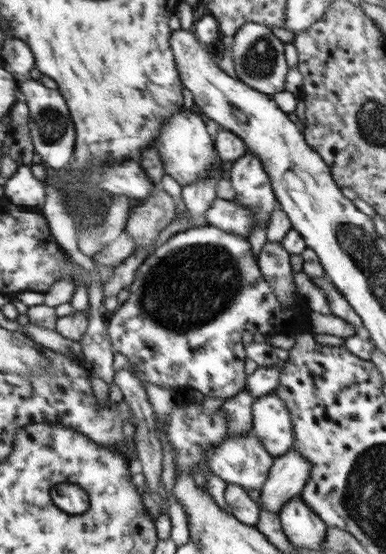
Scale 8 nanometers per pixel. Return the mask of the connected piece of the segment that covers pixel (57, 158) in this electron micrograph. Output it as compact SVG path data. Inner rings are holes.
M27 80L25 82L18 82L20 91L26 96L22 100L30 105L32 110L32 122L30 124L32 136L37 146L37 154L39 161L46 167L56 169L68 168L74 162L76 156L76 124L72 118L72 112L66 104L66 98L60 90L52 90L48 86L44 86L38 80Z

